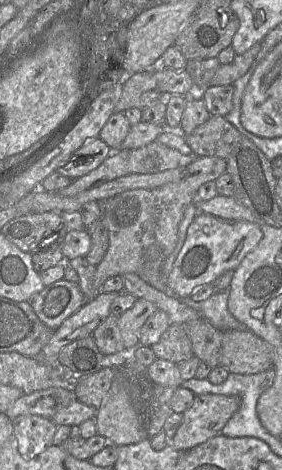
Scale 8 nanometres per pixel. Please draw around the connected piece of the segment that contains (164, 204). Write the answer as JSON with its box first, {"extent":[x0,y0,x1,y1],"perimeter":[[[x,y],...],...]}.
{"extent":[94,157,227,298],"perimeter":[[[198,157],[183,169],[182,177],[154,189],[136,189],[124,192],[102,203],[102,223],[108,230],[109,247],[96,267],[94,278],[95,298],[103,283],[114,276],[138,274],[142,267],[142,253],[150,245],[160,246],[165,259],[173,252],[178,241],[178,228],[186,208],[195,204],[201,185],[215,181],[227,172],[227,160],[219,157]]]}

